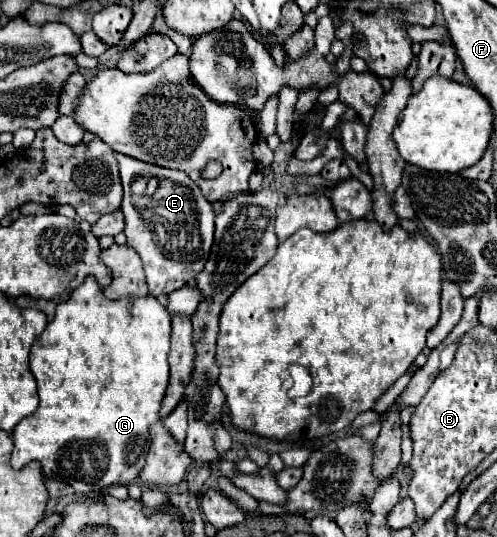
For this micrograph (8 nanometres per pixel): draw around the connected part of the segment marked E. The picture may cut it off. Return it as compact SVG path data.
M115 154L115 156L119 162L119 170L121 170L121 182L125 188L121 212L125 214L127 244L133 250L137 250L143 260L149 294L153 294L153 296L171 294L173 290L185 286L187 280L195 278L209 258L209 250L213 244L213 230L215 230L213 206L211 206L211 202L205 200L205 196L201 194L197 184L191 182L183 172L137 162L135 158L129 158L123 154Z

